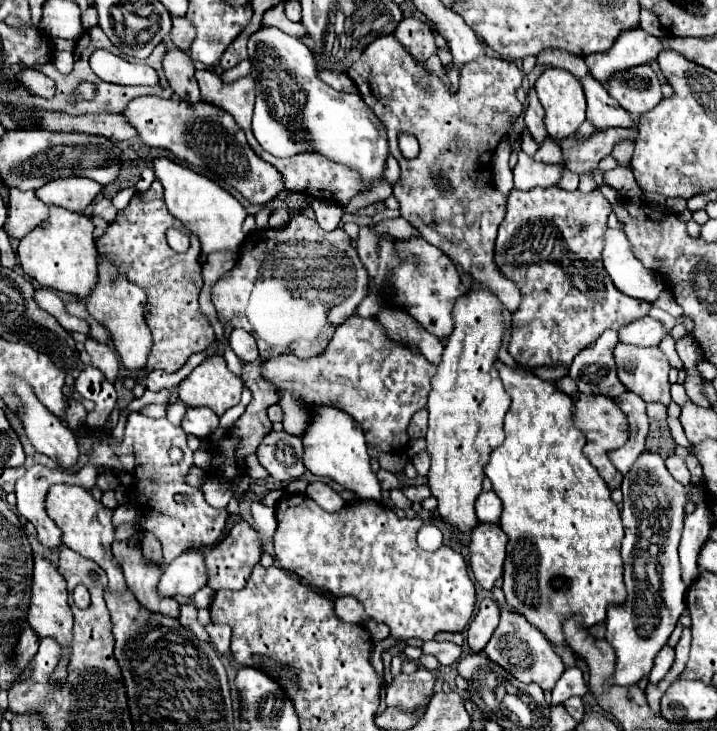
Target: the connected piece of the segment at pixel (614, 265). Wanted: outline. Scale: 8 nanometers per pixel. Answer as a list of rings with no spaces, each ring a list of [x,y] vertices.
[[[607,228],[603,238],[605,238],[603,266],[613,284],[619,288],[619,292],[653,304],[665,290],[661,276],[657,276],[657,272],[653,270],[647,270],[633,256],[629,240],[623,236],[621,230]]]

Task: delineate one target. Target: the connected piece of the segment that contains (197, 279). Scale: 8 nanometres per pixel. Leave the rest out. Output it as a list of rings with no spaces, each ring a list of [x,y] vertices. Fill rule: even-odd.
[[[155,180],[145,194],[137,192],[131,198],[127,208],[117,214],[107,232],[97,240],[99,254],[113,260],[129,282],[145,290],[145,322],[153,334],[153,350],[149,354],[147,370],[163,370],[169,374],[177,372],[191,354],[205,350],[215,340],[213,328],[197,302],[203,288],[199,240],[195,234],[189,234],[191,248],[185,254],[177,254],[165,240],[165,232],[171,226],[183,228],[183,224],[169,214],[163,202],[163,186],[159,180]]]

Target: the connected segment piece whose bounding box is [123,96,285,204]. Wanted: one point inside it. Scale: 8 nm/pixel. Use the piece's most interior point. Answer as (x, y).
(201, 135)

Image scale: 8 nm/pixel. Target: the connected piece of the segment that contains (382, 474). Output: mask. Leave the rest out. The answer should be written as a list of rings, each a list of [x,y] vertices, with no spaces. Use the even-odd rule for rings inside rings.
[[[379,470],[377,472],[377,478],[379,478],[379,484],[383,490],[393,490],[393,488],[401,488],[401,482],[397,480],[397,476],[393,472],[387,472],[387,470]]]

